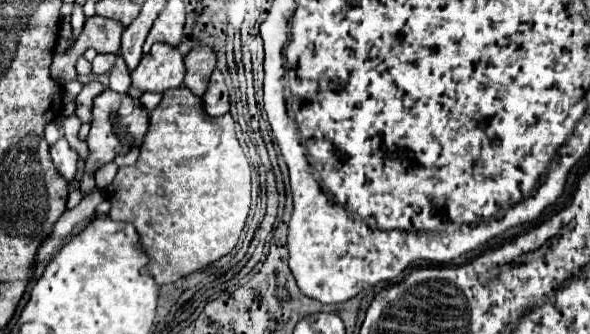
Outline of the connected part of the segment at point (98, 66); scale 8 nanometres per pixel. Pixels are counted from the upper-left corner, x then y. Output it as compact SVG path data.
M97 54L95 60L91 62L93 64L93 74L105 74L113 68L117 60L117 54Z

